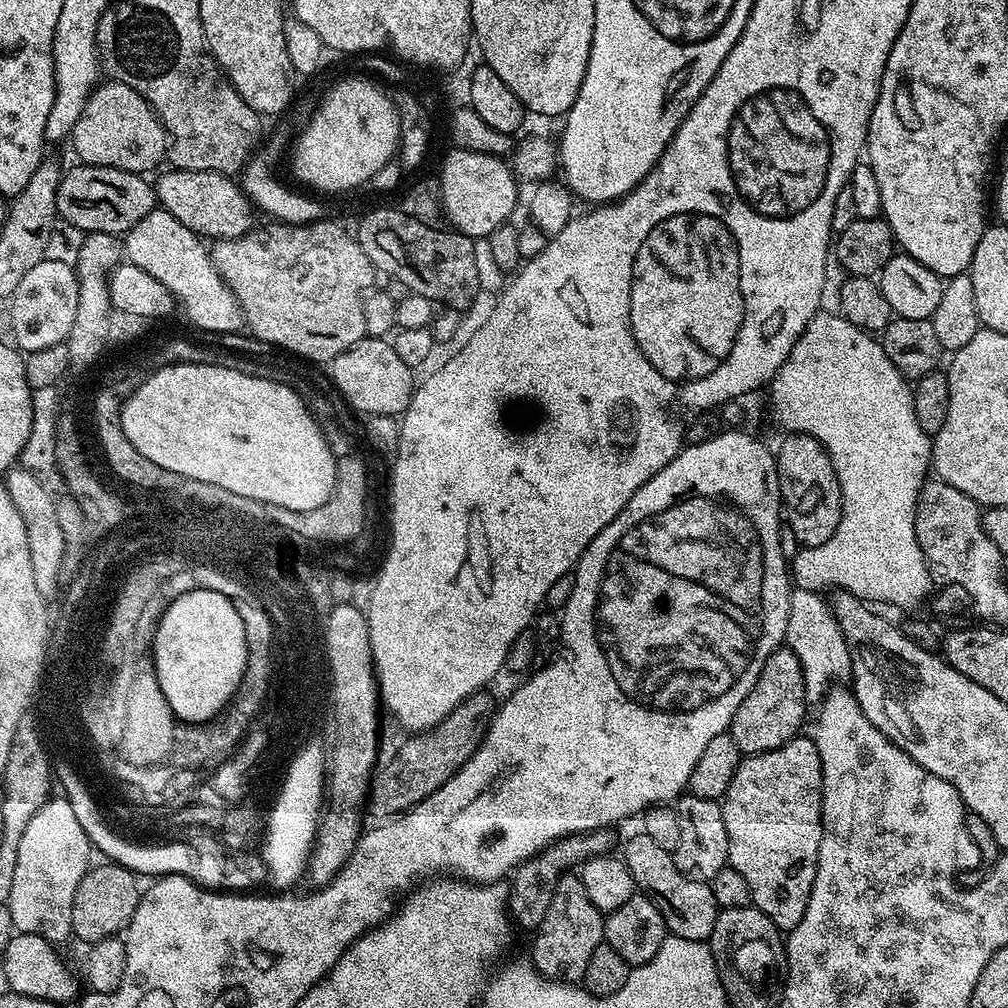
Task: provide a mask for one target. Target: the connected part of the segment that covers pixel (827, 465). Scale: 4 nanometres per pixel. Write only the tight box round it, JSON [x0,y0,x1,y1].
[774,434,840,548]

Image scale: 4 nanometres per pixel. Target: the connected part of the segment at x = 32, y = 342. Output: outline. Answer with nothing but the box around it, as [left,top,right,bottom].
[8,260,78,353]

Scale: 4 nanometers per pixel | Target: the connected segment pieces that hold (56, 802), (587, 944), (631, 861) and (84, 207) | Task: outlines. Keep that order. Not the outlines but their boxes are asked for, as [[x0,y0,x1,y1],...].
[[7,797,91,946],[530,875,604,982],[622,834,717,941],[56,164,158,234]]

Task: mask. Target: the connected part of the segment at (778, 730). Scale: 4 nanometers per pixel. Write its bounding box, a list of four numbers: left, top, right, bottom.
[730,646,810,753]

